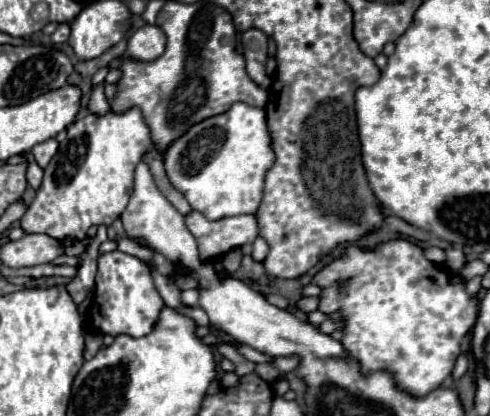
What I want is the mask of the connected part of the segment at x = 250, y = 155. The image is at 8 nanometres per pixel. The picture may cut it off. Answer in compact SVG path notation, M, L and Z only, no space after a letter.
M235 102L227 112L193 124L159 154L169 182L207 220L255 214L263 198L263 180L275 162L263 108Z

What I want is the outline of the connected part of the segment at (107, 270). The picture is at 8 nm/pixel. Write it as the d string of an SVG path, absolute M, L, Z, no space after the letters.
M109 252L99 256L99 270L97 270L97 288L91 306L91 328L103 334L133 334L133 338L149 334L153 322L157 322L157 314L165 304L153 284L149 274L149 266L139 258L125 254L125 252Z

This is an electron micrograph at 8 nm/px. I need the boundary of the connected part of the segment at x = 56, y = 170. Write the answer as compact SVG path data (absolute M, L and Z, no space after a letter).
M133 106L125 112L109 110L103 116L87 114L85 118L73 122L67 128L67 138L59 144L59 150L57 150L53 162L49 162L49 166L45 168L43 184L37 190L33 204L21 218L21 228L25 232L43 232L57 240L63 240L65 236L83 238L87 234L89 226L99 226L99 224L109 226L125 210L129 196L133 192L135 166L141 162L141 158L149 146L151 146L151 130L145 124L145 118L137 106Z

